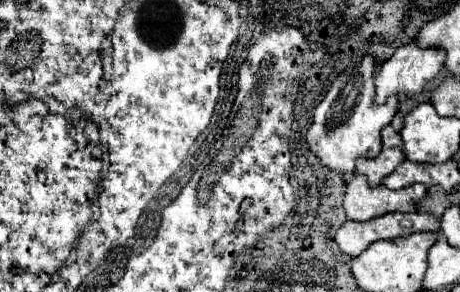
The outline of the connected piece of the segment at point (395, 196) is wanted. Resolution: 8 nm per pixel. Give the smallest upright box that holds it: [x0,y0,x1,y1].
[343,173,427,221]

